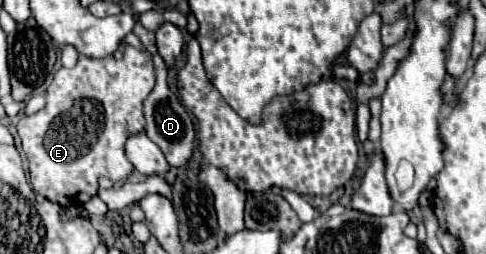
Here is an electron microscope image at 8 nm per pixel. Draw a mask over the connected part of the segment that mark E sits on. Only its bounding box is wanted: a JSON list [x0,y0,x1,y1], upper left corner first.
[17,45,155,205]

